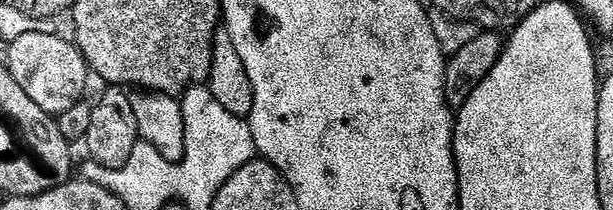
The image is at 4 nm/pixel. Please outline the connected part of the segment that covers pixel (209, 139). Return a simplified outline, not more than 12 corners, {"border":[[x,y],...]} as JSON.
{"border":[[195,84],[180,98],[182,162],[230,178],[258,154],[250,123]]}

